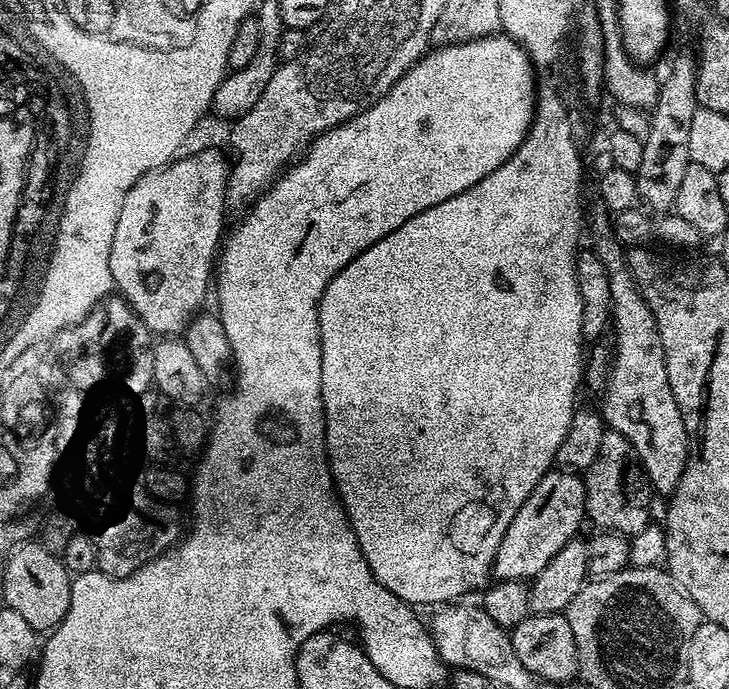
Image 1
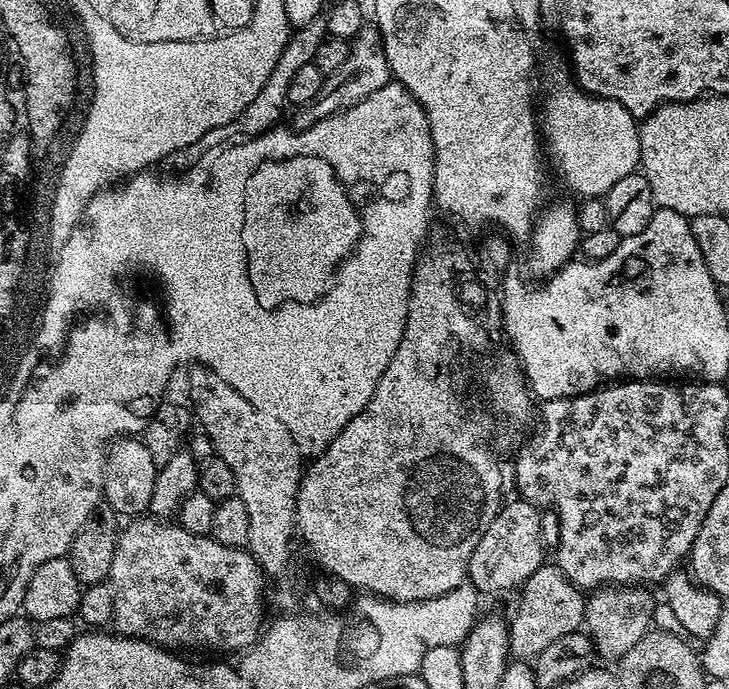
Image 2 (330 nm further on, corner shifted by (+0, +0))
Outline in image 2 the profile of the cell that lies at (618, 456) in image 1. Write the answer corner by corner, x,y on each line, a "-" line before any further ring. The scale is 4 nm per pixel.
605,586
597,588
585,599
584,602
584,623
587,635
592,638
592,646
597,657
604,660
619,662
626,654
626,650
634,650
638,642
653,627
652,615
656,612
656,600
651,596
649,589
644,586

